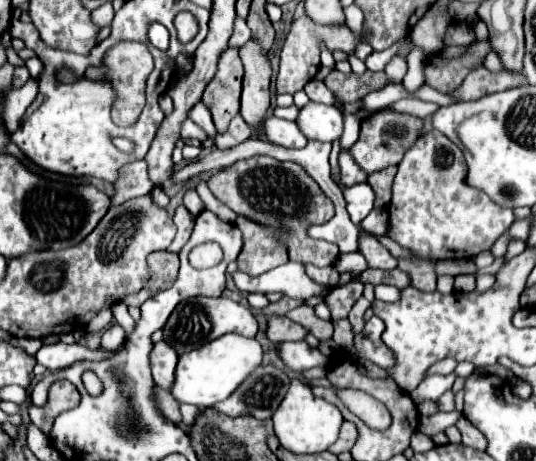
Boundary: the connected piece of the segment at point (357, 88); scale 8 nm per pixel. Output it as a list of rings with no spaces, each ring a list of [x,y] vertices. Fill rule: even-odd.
[[[332,70],[326,76],[324,84],[334,92],[334,96],[342,104],[350,104],[350,102],[358,102],[368,92],[380,90],[382,86],[386,86],[388,78],[384,72],[370,72],[370,70],[366,70],[366,74],[362,74],[362,76],[342,74],[338,70]]]

